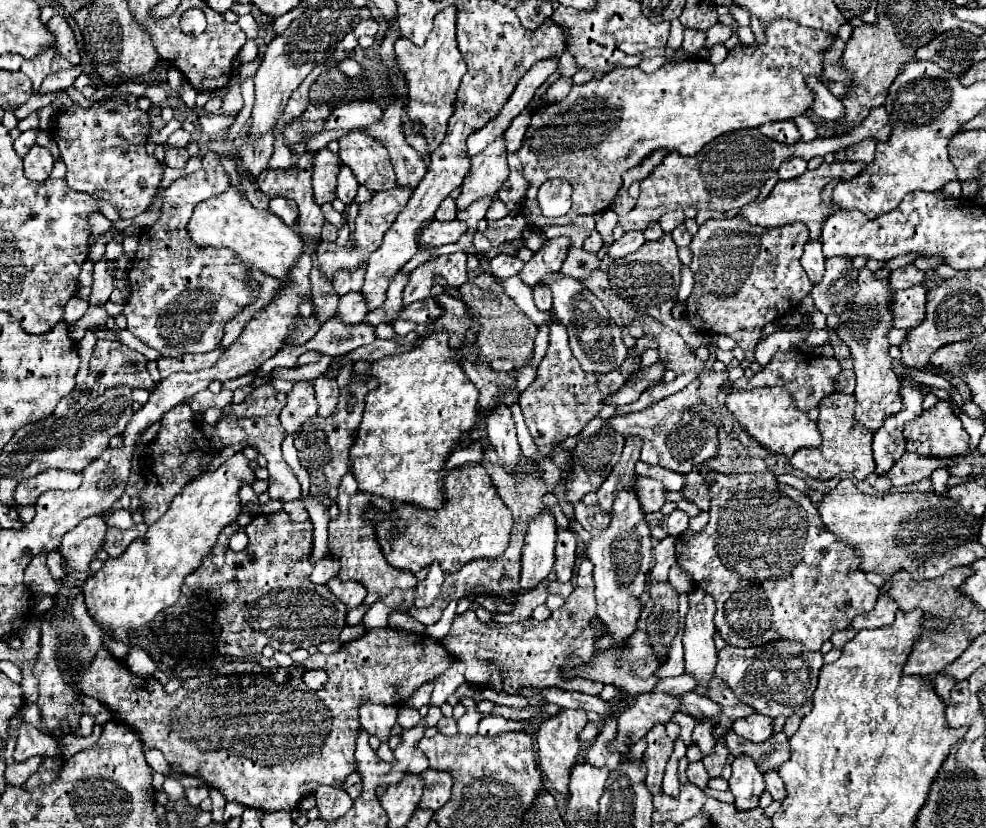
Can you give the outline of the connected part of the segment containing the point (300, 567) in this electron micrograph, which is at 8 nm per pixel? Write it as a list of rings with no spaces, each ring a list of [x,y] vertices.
[[[285,511],[271,515],[255,515],[245,527],[249,545],[239,553],[231,551],[229,547],[229,539],[237,531],[239,525],[227,525],[221,531],[211,555],[207,555],[203,565],[185,579],[185,585],[201,587],[201,591],[207,593],[209,601],[215,605],[217,623],[221,625],[219,653],[255,659],[261,655],[261,649],[265,645],[271,645],[275,651],[281,653],[291,653],[299,647],[307,649],[311,645],[321,645],[325,641],[339,639],[343,627],[347,625],[347,607],[339,599],[335,599],[335,595],[331,595],[327,585],[315,585],[309,581],[309,575],[313,571],[313,565],[309,561],[313,553],[313,523],[293,523]]]

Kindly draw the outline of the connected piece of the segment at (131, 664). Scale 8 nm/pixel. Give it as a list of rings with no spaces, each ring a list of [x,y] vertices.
[[[133,647],[125,659],[129,671],[133,675],[139,675],[139,677],[147,677],[147,675],[153,675],[155,673],[155,663],[151,661],[151,657],[139,649],[139,647]]]

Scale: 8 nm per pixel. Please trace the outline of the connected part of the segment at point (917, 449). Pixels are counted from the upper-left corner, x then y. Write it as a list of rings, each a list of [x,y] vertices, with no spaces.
[[[937,401],[931,409],[907,423],[903,433],[907,451],[917,455],[963,455],[969,445],[969,435],[949,401]]]

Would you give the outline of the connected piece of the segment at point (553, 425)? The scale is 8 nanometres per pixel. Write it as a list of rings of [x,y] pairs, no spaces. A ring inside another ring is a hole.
[[[553,321],[549,327],[549,349],[545,359],[537,369],[535,381],[521,393],[519,405],[525,415],[527,429],[543,455],[549,455],[555,445],[565,441],[567,437],[575,437],[587,423],[593,419],[603,407],[603,399],[619,391],[627,379],[641,369],[641,355],[629,349],[625,361],[613,369],[611,373],[587,373],[581,369],[579,361],[573,357],[567,329],[563,323]]]

